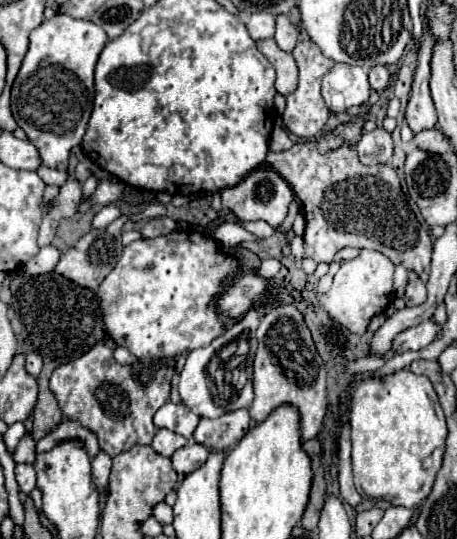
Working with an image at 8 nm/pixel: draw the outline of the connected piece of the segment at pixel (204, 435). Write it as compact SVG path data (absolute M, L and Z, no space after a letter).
M247 409L231 411L227 415L221 415L217 419L201 419L193 437L197 443L205 445L207 449L225 451L235 447L239 439L249 431L251 417Z

